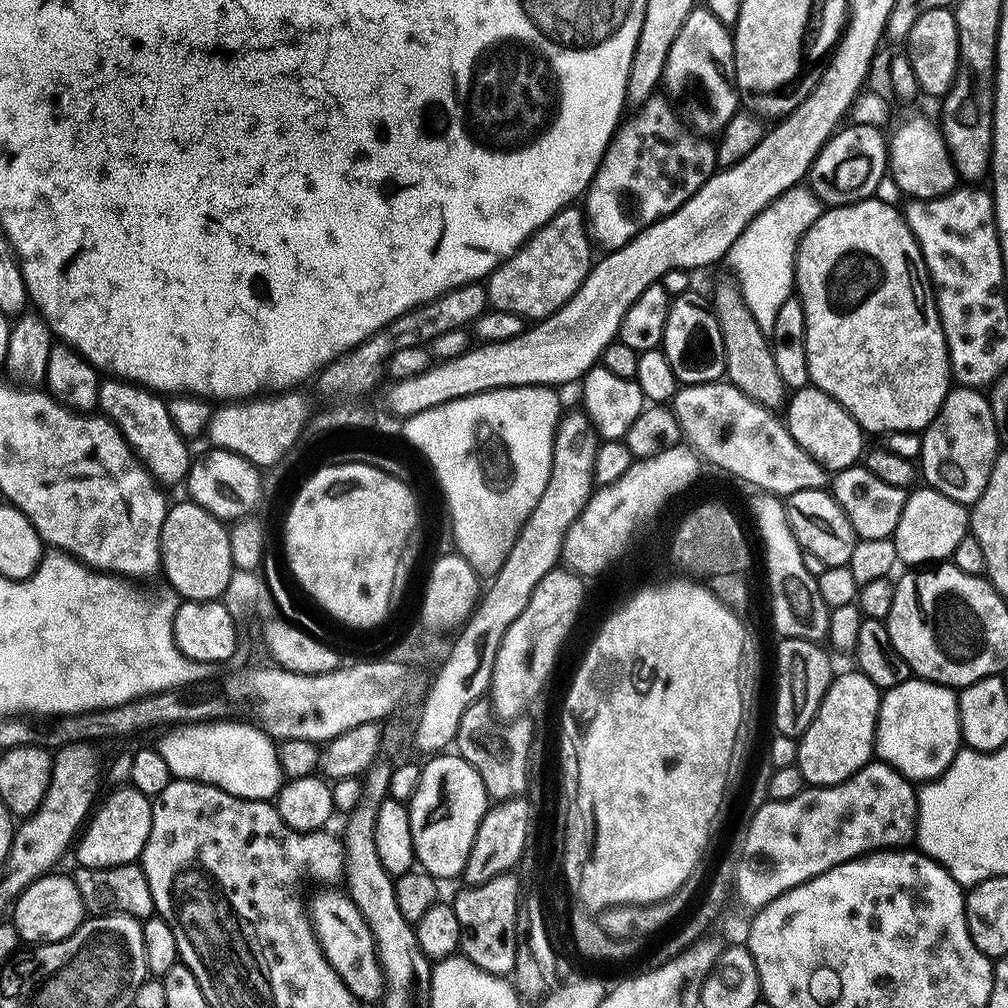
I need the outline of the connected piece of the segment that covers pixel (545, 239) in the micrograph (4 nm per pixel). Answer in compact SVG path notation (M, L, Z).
M576 210L561 211L551 224L541 228L520 251L514 253L506 263L500 265L488 277L486 299L493 309L503 310L515 316L523 316L529 321L540 322L557 313L569 300L574 298L585 280L584 275L579 271L579 266L583 263L582 254L589 251L590 240L586 235L585 217L579 211L578 213L572 211Z

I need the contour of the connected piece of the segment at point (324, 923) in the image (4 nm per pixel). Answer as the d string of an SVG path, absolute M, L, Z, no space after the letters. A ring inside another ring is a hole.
M328 890L324 896L315 898L314 906L310 908L312 929L316 932L318 942L334 971L338 973L345 986L361 1002L368 1000L379 1001L385 995L386 985L384 971L380 969L380 957L376 950L376 939L372 937L372 930L360 913L360 907L347 895L340 895Z

